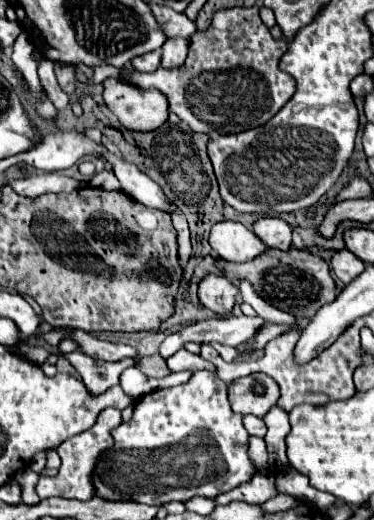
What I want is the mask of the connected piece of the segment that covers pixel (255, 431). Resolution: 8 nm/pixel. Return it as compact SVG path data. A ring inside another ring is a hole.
M245 415L243 417L243 425L247 429L249 435L255 435L255 437L265 437L267 433L267 425L261 417L253 417L253 415Z

